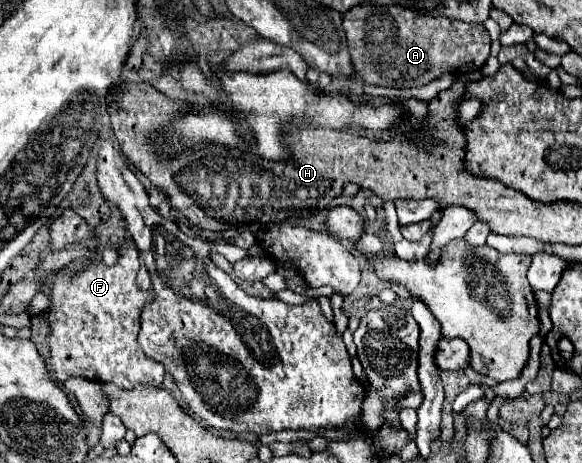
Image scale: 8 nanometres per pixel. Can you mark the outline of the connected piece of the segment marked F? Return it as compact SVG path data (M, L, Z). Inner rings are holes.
M126 239L118 251L114 267L106 267L100 259L82 259L90 267L66 275L54 271L40 281L40 293L48 295L48 347L50 347L50 375L62 383L74 375L114 383L120 389L134 389L136 385L160 387L164 379L164 367L148 359L136 343L140 331L140 311L144 303L154 299L152 291L140 291L136 287L136 273L140 269L140 257L132 239Z

